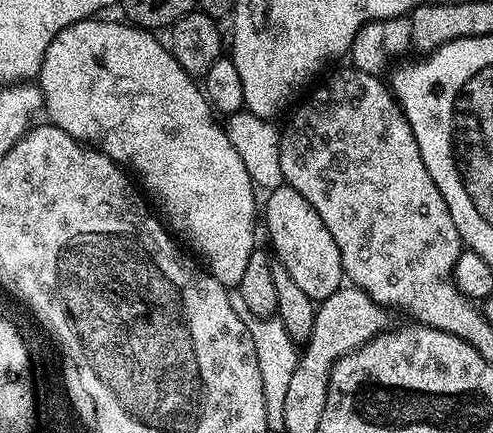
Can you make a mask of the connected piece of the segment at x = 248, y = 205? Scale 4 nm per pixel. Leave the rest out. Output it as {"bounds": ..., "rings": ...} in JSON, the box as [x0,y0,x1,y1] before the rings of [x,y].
{"bounds":[39,20,259,287],"rings":[[[101,20],[77,21],[73,25],[68,25],[63,31],[59,31],[59,35],[55,35],[55,39],[51,39],[51,47],[47,47],[41,60],[39,74],[44,116],[49,116],[46,118],[52,124],[59,126],[63,131],[67,131],[67,135],[71,135],[76,141],[88,143],[90,146],[100,149],[102,153],[106,153],[112,161],[116,161],[118,165],[124,167],[135,177],[137,173],[138,178],[136,177],[136,180],[139,182],[140,188],[151,198],[156,212],[163,218],[164,224],[174,238],[180,239],[188,246],[192,256],[204,266],[220,285],[235,287],[239,283],[239,279],[243,279],[243,271],[247,268],[247,259],[251,259],[253,254],[255,248],[253,240],[257,237],[257,229],[259,233],[259,197],[257,201],[256,195],[253,194],[255,186],[251,175],[247,173],[243,160],[239,157],[239,152],[235,151],[235,147],[231,145],[222,122],[216,121],[218,118],[215,116],[215,110],[205,98],[198,82],[190,77],[187,71],[183,71],[183,67],[179,67],[179,63],[169,51],[168,44],[162,38],[160,41],[157,38],[160,36],[154,35],[148,29],[138,28],[130,23],[120,25],[117,21]]]}

